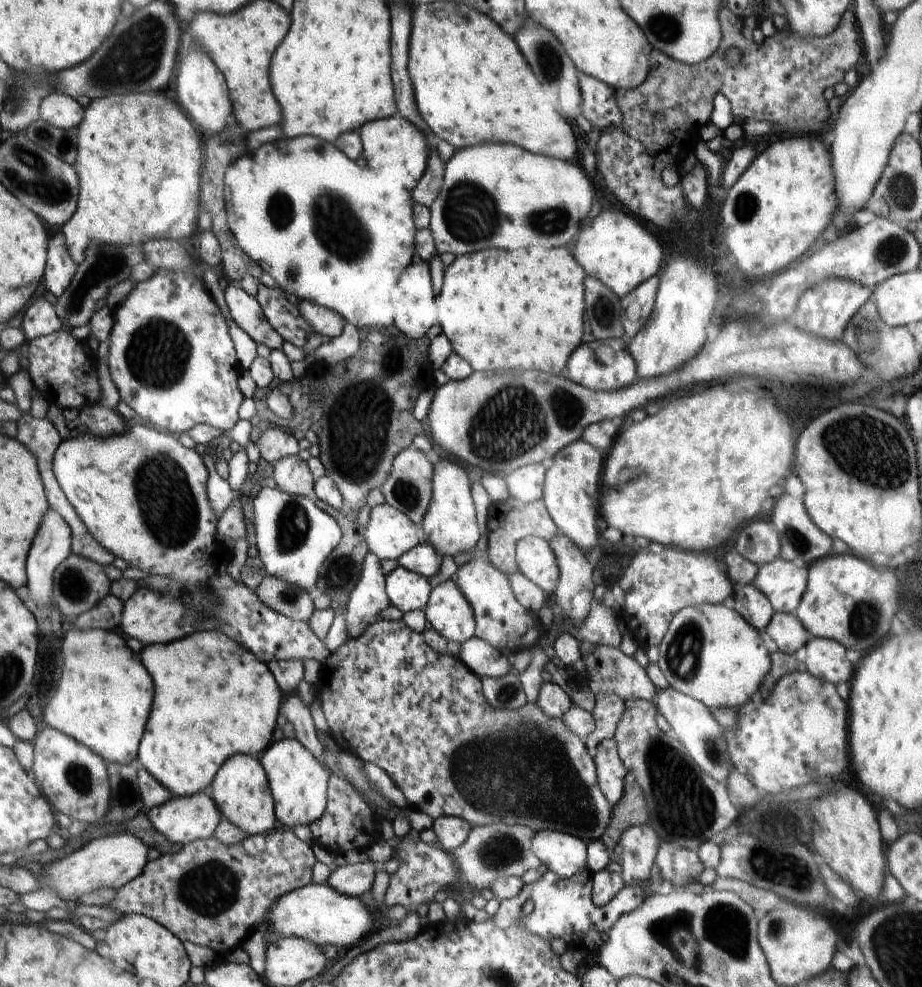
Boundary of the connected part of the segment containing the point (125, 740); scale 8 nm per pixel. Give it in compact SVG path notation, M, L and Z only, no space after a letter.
M72 626L64 638L62 652L62 678L58 682L58 694L54 694L48 705L46 724L74 737L111 763L135 762L154 698L150 674L114 630L81 631Z

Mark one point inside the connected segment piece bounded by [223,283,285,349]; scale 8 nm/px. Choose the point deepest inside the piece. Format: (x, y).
(245, 310)

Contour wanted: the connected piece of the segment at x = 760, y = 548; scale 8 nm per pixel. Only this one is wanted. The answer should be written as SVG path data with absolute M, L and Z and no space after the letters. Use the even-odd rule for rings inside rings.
M754 520L740 530L736 538L736 550L758 566L772 563L774 558L781 556L776 530L772 530L770 524L762 520Z

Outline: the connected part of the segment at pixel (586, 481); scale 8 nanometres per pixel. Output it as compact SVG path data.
M578 439L564 448L562 456L554 458L550 472L546 472L546 482L542 500L558 527L568 540L584 548L594 548L598 544L598 508L600 508L600 478L602 478L602 456L595 446Z

